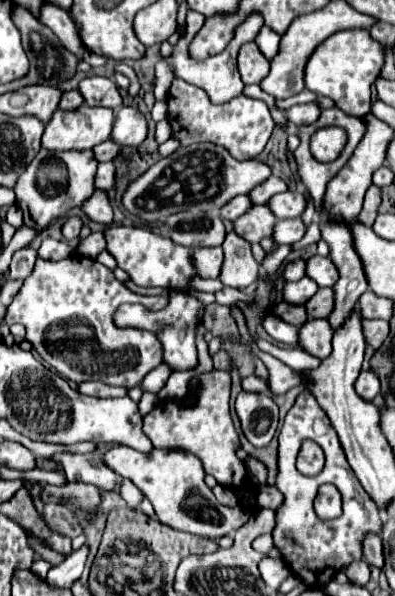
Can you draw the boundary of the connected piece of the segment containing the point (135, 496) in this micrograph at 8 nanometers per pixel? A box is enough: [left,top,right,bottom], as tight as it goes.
[119,479,141,509]

